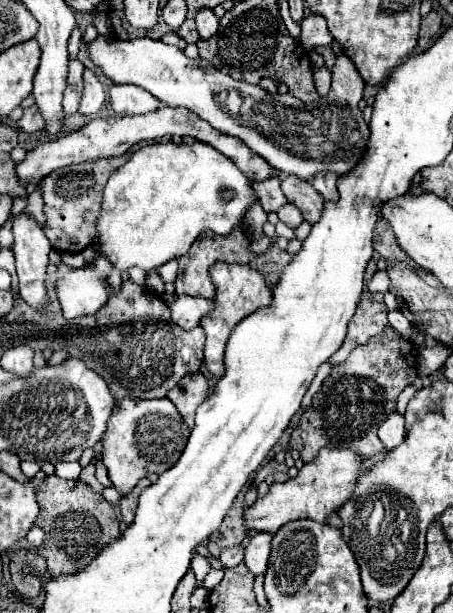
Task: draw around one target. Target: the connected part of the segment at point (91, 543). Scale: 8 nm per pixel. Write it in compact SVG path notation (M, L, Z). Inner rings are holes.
M51 475L37 489L37 499L41 513L35 525L39 525L45 531L45 539L39 547L31 551L45 557L49 579L79 573L99 555L101 549L105 549L111 541L115 541L121 535L115 507L83 481L67 481L59 479L57 475Z

